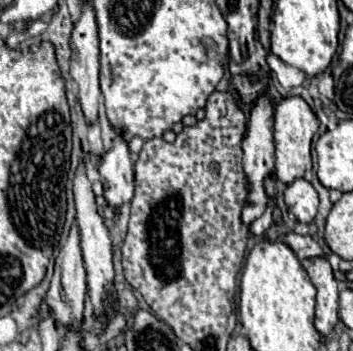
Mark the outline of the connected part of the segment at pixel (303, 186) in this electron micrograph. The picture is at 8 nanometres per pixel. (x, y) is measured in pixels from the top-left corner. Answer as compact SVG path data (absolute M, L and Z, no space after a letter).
M295 179L285 189L285 205L289 213L297 217L299 223L311 223L317 215L319 197L313 185L305 179Z

